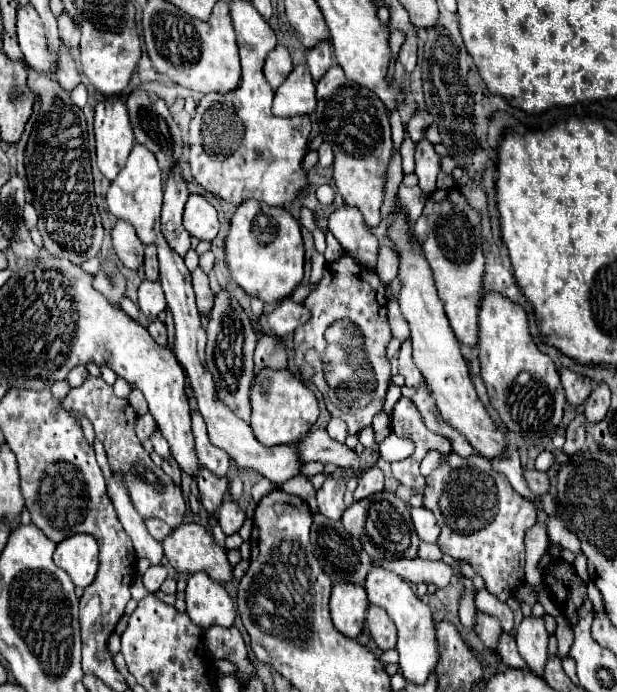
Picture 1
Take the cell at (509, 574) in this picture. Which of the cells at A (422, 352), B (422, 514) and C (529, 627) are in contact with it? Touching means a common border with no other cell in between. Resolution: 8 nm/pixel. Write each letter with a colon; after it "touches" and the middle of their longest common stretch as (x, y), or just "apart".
A: touches (481, 455)
B: touches (436, 521)
C: apart

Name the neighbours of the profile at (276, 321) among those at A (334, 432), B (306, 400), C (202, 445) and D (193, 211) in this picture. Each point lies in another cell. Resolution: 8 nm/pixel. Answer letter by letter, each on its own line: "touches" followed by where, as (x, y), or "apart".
A: apart
B: apart
C: apart
D: apart

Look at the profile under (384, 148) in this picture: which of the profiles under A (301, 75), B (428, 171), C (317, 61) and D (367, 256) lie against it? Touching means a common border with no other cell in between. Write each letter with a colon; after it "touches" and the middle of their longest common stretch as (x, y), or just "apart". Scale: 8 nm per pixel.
A: touches (315, 97)
B: apart
C: touches (323, 76)
D: touches (361, 214)

